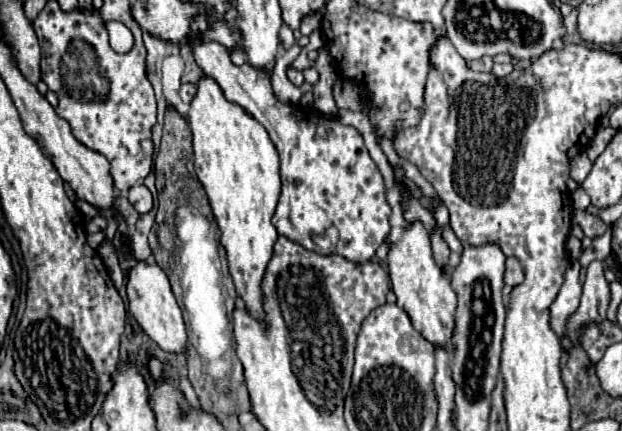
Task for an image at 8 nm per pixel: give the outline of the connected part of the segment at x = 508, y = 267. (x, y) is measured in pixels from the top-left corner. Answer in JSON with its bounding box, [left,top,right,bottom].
[505,258,523,284]

